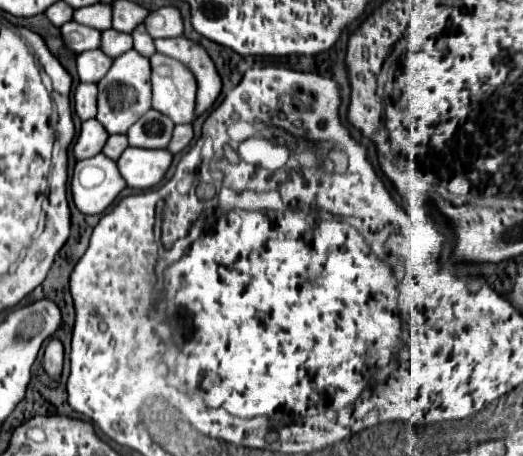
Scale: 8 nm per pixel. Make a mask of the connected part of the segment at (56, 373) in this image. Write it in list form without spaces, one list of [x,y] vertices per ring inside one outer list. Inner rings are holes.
[[[51,339],[45,355],[43,355],[43,369],[49,377],[59,379],[61,371],[63,371],[63,345],[59,339]]]

